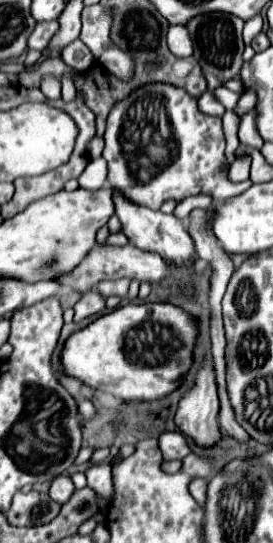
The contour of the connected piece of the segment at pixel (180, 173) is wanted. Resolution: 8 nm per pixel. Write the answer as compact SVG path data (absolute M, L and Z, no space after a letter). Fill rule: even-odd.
M149 84L121 100L107 118L103 158L109 164L109 186L127 200L159 210L169 198L187 198L207 192L215 200L229 200L251 186L251 180L235 184L221 170L225 160L223 124L217 116L201 114L197 100L183 88Z

